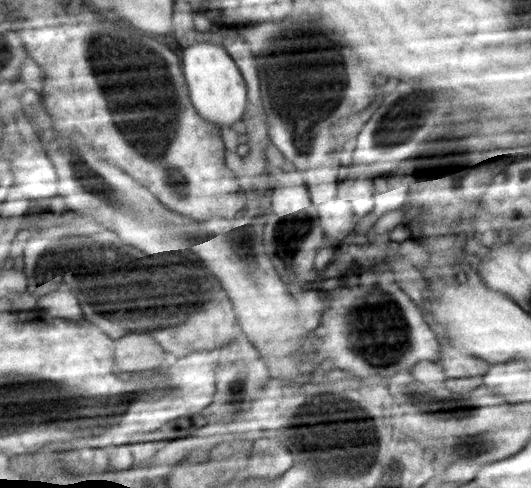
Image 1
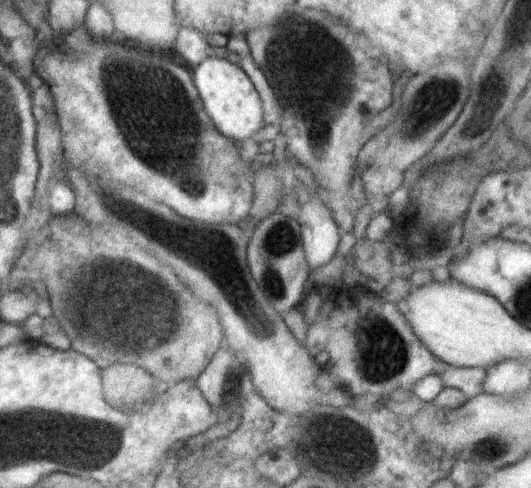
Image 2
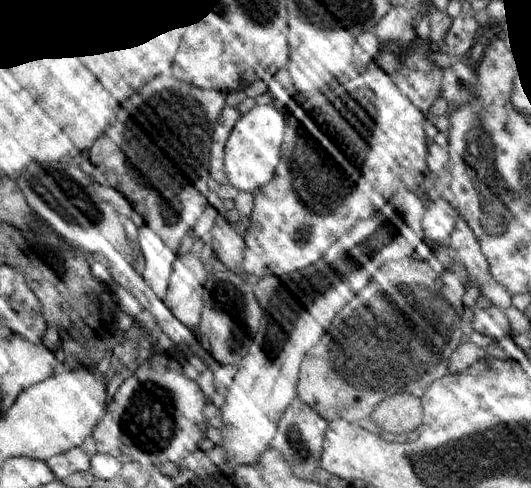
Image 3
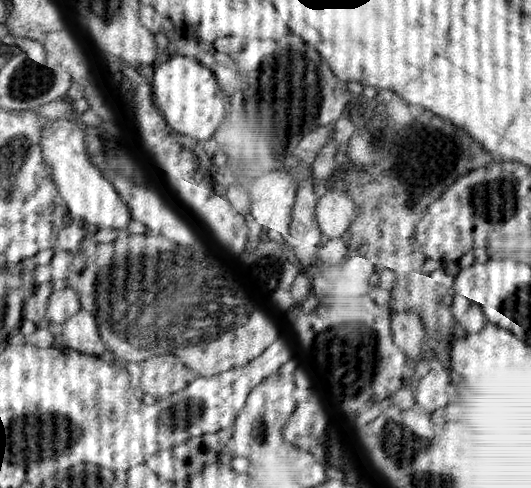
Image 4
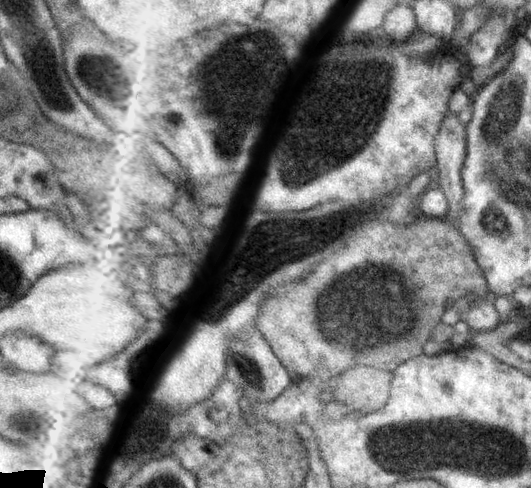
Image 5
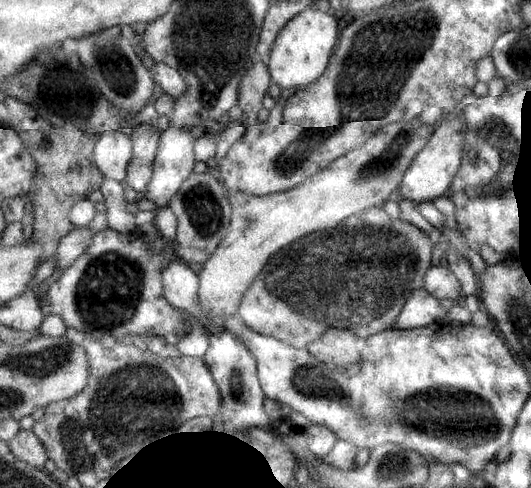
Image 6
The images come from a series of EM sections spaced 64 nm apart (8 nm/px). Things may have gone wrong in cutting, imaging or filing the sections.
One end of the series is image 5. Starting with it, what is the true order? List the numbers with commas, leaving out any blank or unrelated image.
5, 2, 3, 1, 6, 4

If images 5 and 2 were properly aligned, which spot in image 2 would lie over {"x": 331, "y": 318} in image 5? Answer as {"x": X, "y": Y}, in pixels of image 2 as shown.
{"x": 161, "y": 318}

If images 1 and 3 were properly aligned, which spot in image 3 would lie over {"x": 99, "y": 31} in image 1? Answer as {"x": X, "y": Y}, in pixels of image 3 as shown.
{"x": 363, "y": 82}

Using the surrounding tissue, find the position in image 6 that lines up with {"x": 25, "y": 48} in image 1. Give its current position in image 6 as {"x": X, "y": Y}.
{"x": 494, "y": 42}

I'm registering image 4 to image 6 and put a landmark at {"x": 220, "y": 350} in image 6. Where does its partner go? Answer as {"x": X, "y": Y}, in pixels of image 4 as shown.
{"x": 284, "y": 382}

